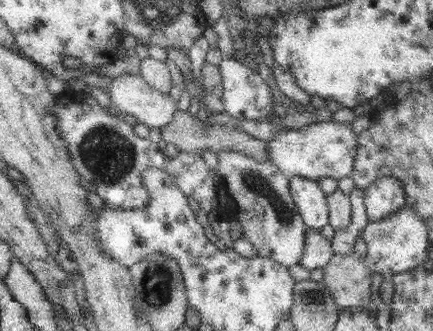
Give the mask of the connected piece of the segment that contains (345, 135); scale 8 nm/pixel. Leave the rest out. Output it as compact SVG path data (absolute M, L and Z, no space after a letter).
M329 121L310 123L300 129L280 129L274 140L268 142L269 155L284 174L303 176L317 181L318 178L350 177L357 162L356 133L350 125Z

